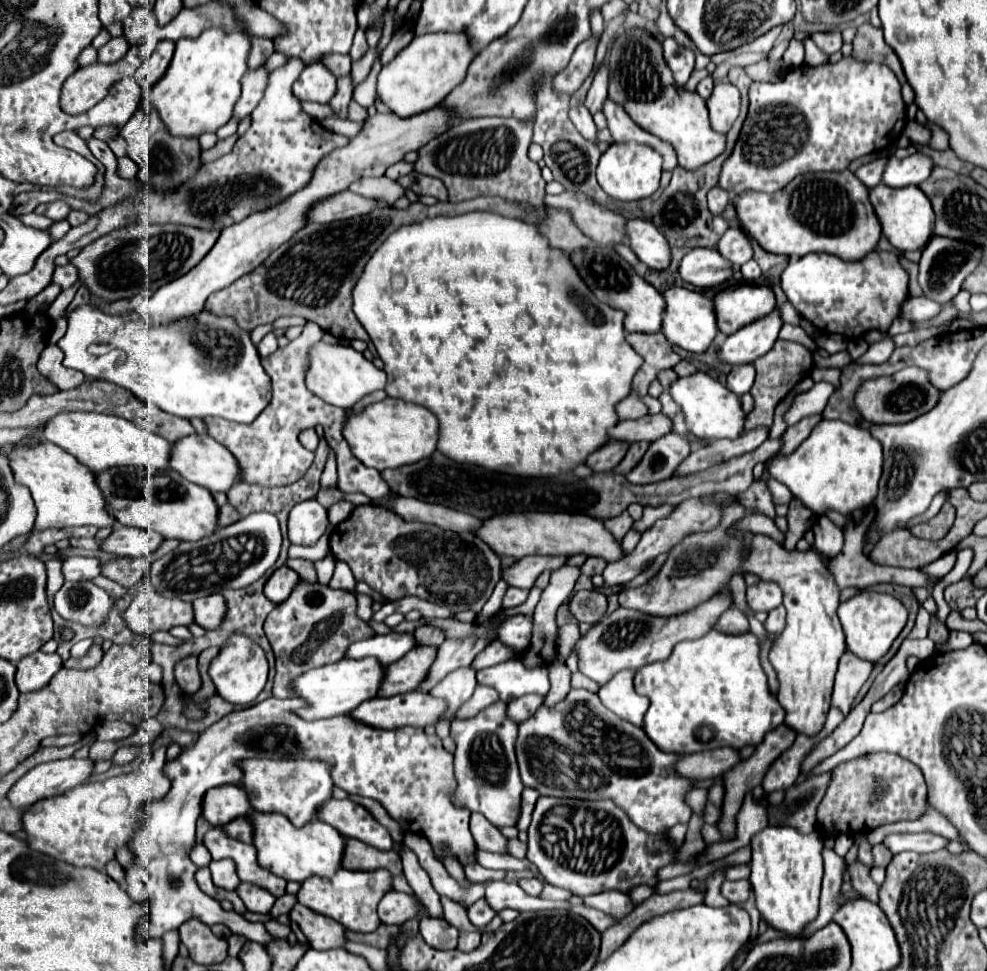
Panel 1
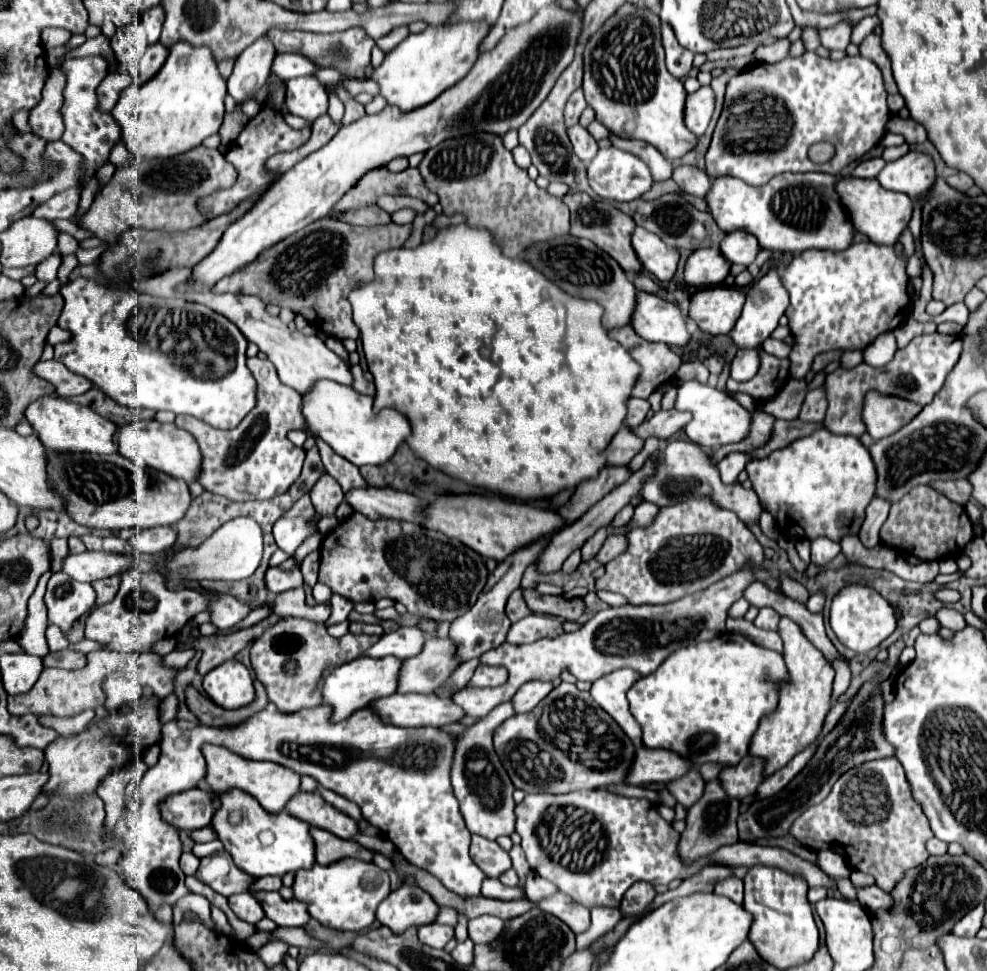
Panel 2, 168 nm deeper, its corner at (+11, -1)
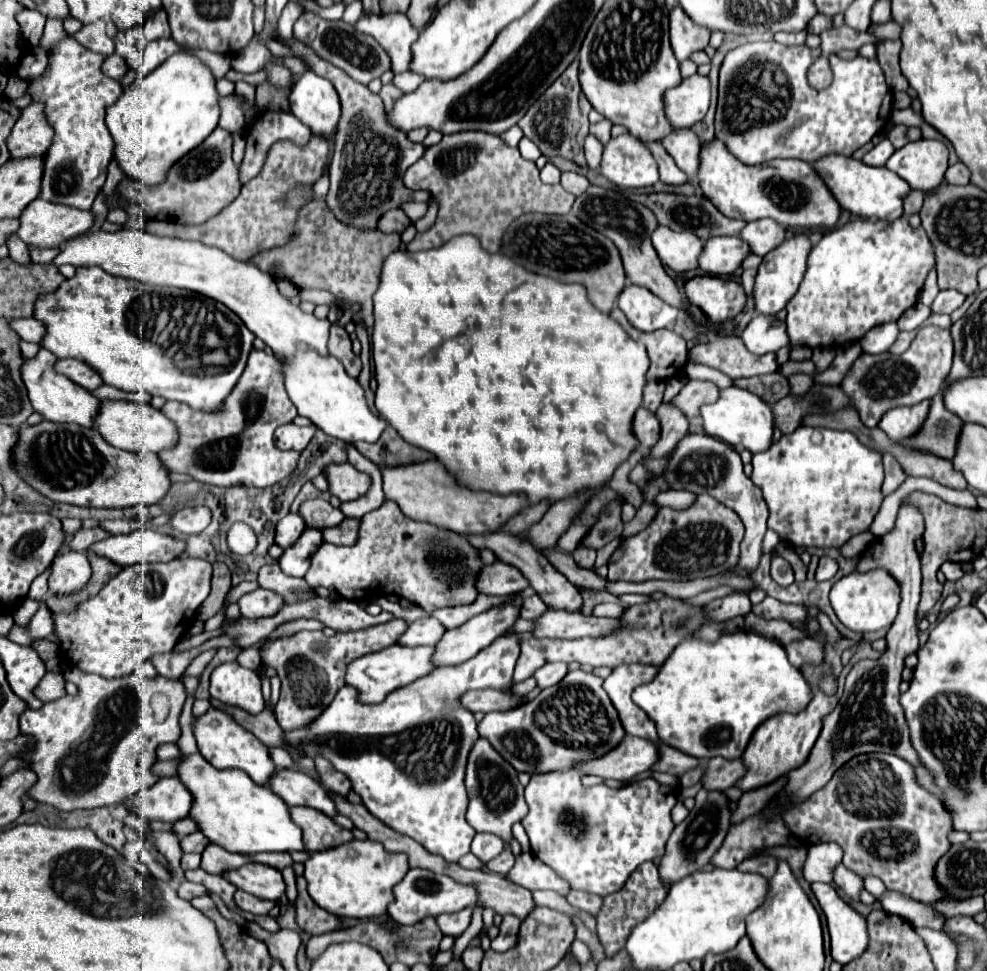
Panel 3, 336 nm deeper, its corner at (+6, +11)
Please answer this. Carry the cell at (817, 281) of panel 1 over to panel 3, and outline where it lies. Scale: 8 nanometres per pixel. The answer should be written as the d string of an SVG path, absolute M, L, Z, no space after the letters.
M905 218L895 222L855 220L831 232L811 248L807 270L797 294L787 304L787 334L791 346L841 346L861 340L871 328L895 322L905 310L915 306L927 272L935 266L933 246L923 228L911 228Z

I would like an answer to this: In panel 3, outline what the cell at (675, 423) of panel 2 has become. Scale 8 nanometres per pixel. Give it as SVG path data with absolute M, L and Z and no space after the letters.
M689 380L681 392L671 400L675 408L679 408L689 420L699 416L699 408L705 402L713 402L719 396L719 388L711 382L701 382L701 380Z

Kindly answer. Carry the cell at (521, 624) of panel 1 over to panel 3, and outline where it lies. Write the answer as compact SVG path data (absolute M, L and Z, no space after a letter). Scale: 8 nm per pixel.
M547 610L533 620L533 636L539 638L581 638L581 636L601 636L613 628L613 620L585 616L581 612L567 610Z

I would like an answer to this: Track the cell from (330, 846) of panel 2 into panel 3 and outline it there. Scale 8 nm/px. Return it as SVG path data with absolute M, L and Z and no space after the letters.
M291 808L293 820L305 830L305 848L311 852L329 850L353 840L353 832L337 826L329 816L313 808Z

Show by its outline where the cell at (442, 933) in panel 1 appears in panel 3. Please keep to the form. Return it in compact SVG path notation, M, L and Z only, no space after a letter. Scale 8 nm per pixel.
M465 908L465 910L453 912L453 914L441 914L435 920L437 920L437 926L441 928L443 934L451 934L457 938L467 930L467 926L471 922L471 912L473 912L471 908Z

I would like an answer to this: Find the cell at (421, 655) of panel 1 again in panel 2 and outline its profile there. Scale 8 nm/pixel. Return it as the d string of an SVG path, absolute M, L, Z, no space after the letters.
M428 638L424 650L404 660L400 670L398 692L420 692L432 694L450 674L456 664L456 644L446 638Z

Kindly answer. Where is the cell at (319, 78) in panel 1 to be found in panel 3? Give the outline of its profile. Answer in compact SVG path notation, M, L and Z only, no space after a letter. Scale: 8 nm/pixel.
M305 72L297 78L289 94L291 112L311 128L311 132L321 132L331 136L339 116L341 104L339 94L333 84L315 72Z

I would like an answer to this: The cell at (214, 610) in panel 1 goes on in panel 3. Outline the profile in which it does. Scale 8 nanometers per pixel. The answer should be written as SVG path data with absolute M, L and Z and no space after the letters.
M257 588L255 592L243 594L237 604L239 604L241 616L257 618L257 616L271 616L273 612L277 612L277 608L281 608L283 604L283 598L271 590Z

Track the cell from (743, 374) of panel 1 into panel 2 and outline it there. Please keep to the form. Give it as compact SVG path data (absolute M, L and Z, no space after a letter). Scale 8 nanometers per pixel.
M748 348L748 352L736 352L732 366L730 366L730 378L744 382L756 376L760 366L760 348Z

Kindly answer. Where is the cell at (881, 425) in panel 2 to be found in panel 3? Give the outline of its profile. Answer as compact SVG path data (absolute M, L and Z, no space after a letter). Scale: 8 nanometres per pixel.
M923 400L915 406L897 406L883 414L879 428L891 438L891 440L903 440L905 436L913 434L919 424L925 420L929 410L929 400Z

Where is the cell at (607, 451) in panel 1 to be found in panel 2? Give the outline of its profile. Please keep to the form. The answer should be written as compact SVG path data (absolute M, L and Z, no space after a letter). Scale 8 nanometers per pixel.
M622 426L604 450L604 456L610 466L626 466L642 450L642 446L644 440L640 440L640 436L636 436L628 426Z

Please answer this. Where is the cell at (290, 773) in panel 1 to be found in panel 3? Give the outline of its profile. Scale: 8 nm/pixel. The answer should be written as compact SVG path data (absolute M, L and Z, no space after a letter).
M209 708L205 716L199 716L195 722L195 738L197 738L197 746L199 752L203 754L203 758L215 766L215 768L239 768L243 772L249 774L249 778L253 782L257 782L259 786L269 786L271 776L277 772L275 762L269 756L269 748L255 738L251 732L247 732L245 728L241 728L237 722L233 722L233 718L229 718L229 714Z

